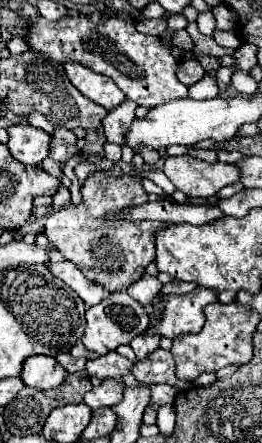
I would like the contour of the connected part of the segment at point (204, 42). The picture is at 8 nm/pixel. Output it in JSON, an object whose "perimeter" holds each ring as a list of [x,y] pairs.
{"perimeter":[[[188,23],[186,27],[188,35],[194,39],[196,43],[196,49],[194,49],[194,55],[210,55],[210,57],[226,57],[226,55],[232,55],[234,49],[222,49],[216,45],[216,41],[212,37],[206,37],[198,31],[196,23]]]}

